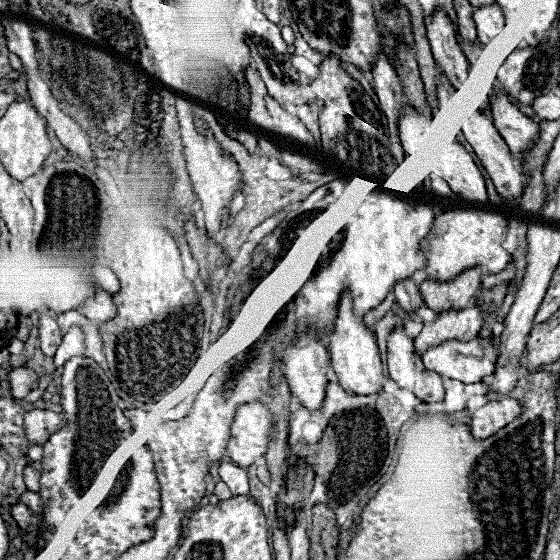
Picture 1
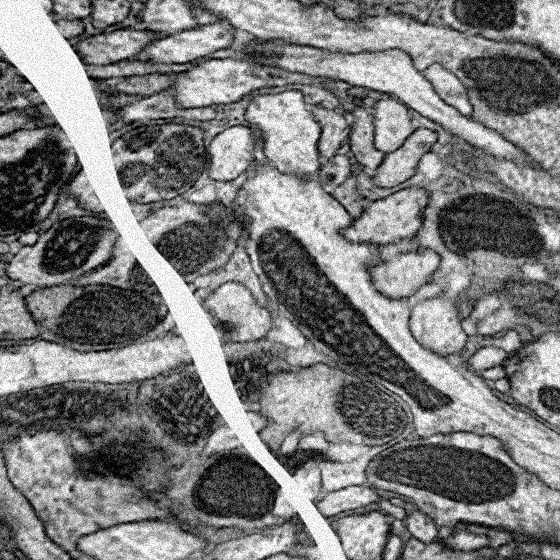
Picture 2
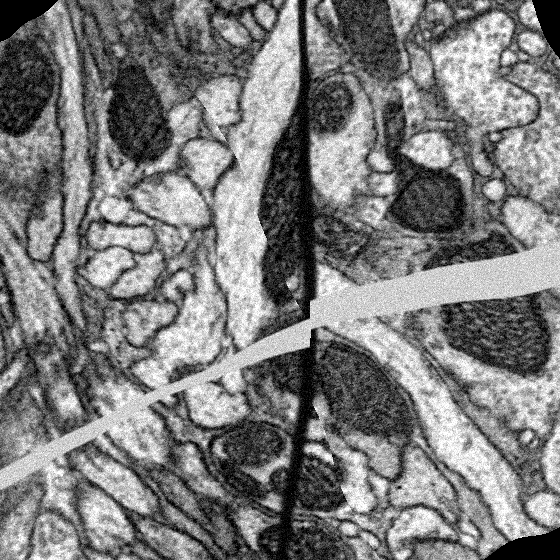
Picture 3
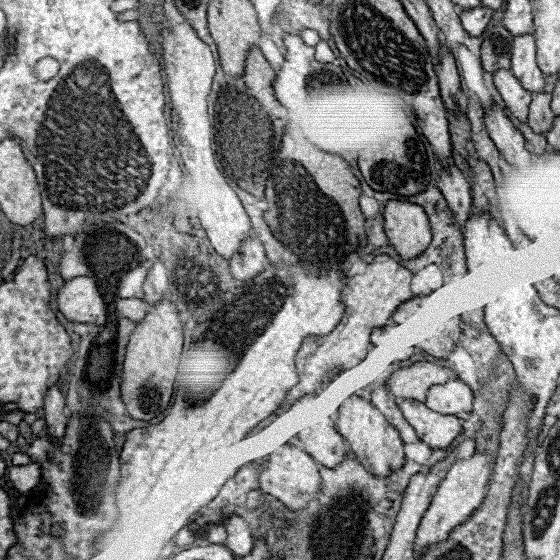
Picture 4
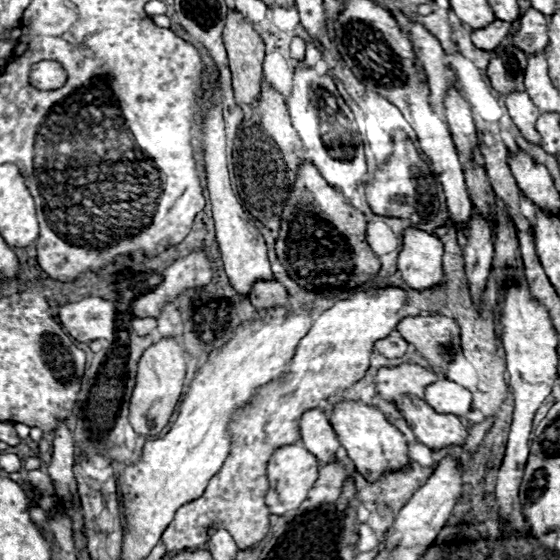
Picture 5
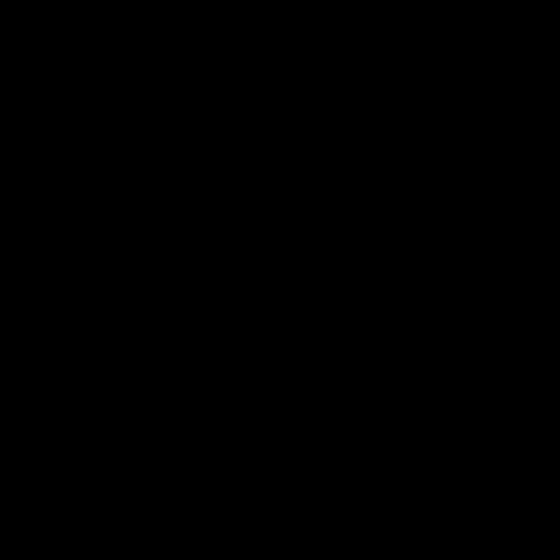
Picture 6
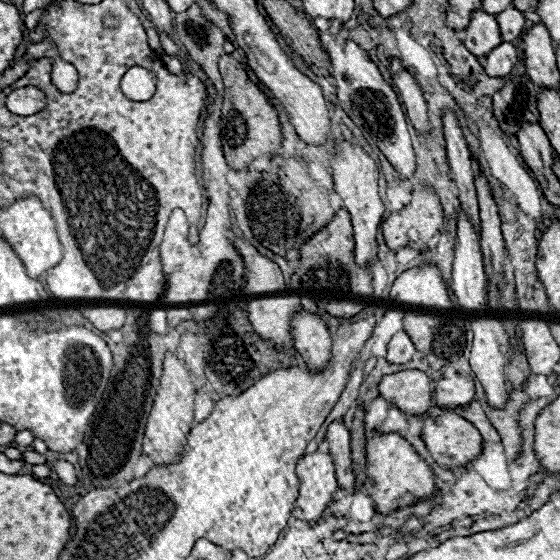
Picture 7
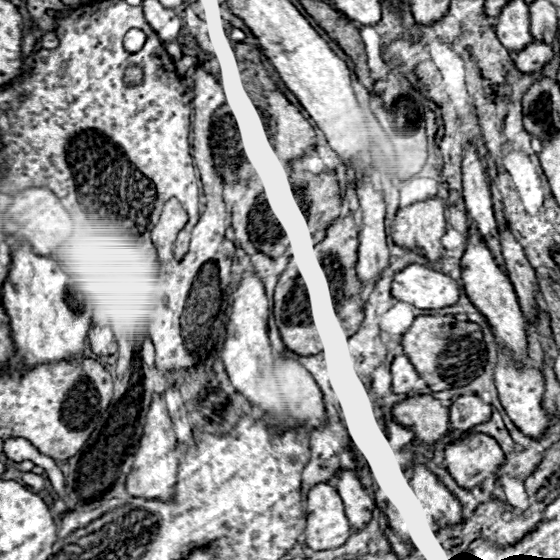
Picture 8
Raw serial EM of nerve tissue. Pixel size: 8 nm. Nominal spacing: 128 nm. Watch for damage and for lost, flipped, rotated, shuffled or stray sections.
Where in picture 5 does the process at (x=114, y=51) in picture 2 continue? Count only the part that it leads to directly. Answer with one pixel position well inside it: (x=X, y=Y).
(x=535, y=181)

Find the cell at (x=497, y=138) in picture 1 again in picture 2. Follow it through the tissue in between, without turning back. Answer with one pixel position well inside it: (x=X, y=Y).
(x=189, y=45)

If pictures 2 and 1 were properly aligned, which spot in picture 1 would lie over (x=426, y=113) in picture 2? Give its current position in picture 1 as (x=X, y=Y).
(x=468, y=405)

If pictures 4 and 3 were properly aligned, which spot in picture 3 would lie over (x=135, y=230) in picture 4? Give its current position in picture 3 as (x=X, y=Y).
(x=391, y=232)

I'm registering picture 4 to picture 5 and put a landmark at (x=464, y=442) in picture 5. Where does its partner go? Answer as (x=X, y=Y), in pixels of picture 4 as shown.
(x=473, y=455)

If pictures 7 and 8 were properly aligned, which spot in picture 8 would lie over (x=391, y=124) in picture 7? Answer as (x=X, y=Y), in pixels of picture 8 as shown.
(x=410, y=109)

